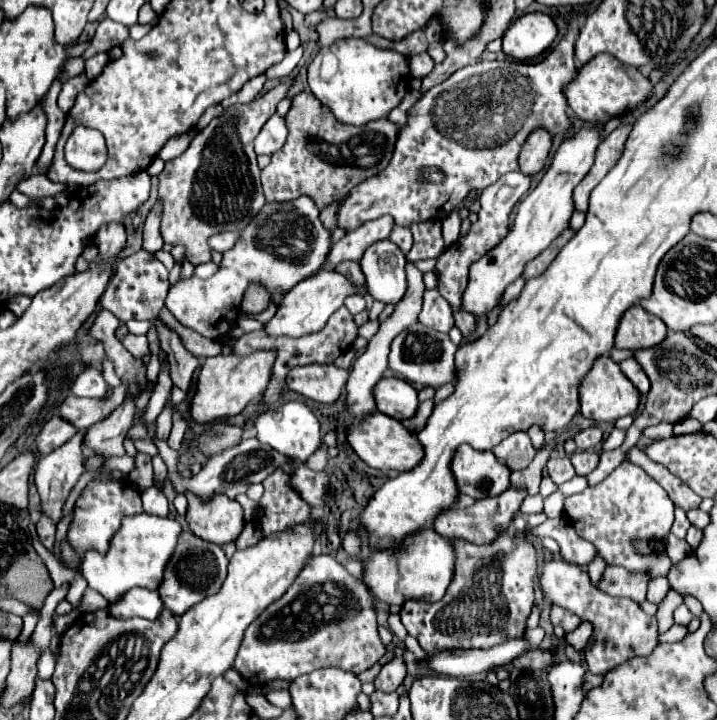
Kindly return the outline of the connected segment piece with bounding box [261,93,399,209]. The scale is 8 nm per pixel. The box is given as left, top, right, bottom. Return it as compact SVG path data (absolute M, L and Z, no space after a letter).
M301 93L293 97L293 105L285 115L285 121L289 127L289 137L285 145L271 155L271 163L265 169L261 169L265 199L281 203L281 201L291 201L297 195L309 195L319 209L347 195L355 185L359 185L367 177L373 177L379 171L383 171L393 155L393 147L397 143L397 131L399 131L399 127L389 119L379 119L379 121L367 123L365 127L351 127L351 125L337 123L333 113L327 107L323 107L313 93Z

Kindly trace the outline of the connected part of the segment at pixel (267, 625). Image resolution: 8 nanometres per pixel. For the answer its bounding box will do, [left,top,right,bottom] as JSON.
[233,555,385,685]

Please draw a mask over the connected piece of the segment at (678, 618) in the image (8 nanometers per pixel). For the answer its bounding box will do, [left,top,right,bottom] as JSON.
[673,603,694,626]

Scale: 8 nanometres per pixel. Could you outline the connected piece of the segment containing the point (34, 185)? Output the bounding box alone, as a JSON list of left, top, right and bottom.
[17,173,65,205]

